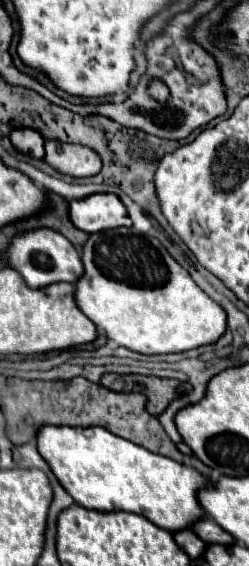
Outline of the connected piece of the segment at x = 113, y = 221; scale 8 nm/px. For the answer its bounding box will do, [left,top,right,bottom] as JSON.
[70,193,132,233]

